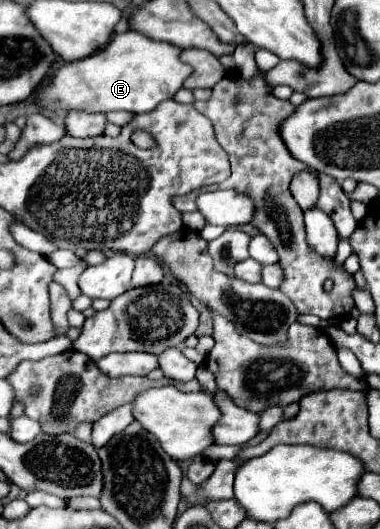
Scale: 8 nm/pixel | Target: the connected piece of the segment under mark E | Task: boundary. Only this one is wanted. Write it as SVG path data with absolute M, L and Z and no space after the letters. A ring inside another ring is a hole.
M129 29L127 33L113 35L101 51L55 69L55 75L37 91L37 103L53 113L59 109L79 109L87 113L149 113L165 99L173 99L191 75L193 67L179 59L181 51L181 47L149 39Z

